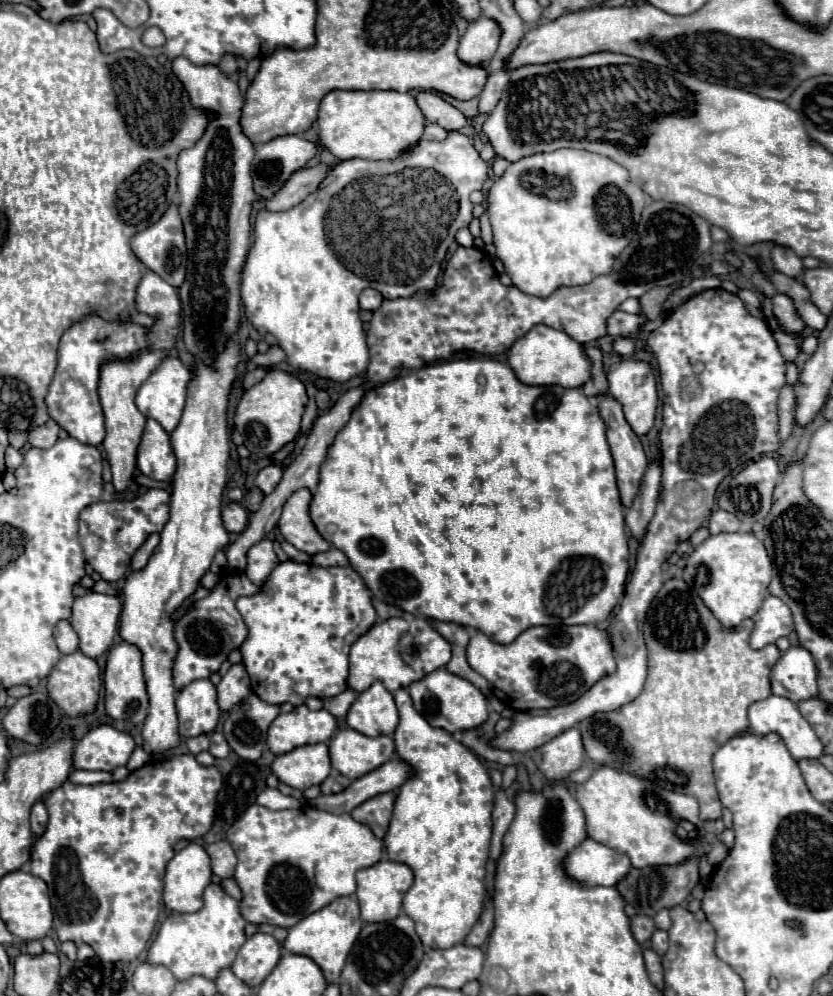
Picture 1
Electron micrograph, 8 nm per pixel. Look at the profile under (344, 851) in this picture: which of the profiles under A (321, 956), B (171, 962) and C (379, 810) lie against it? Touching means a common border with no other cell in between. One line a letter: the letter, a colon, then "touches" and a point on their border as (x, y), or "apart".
A: touches (320, 908)
B: touches (241, 913)
C: touches (366, 825)

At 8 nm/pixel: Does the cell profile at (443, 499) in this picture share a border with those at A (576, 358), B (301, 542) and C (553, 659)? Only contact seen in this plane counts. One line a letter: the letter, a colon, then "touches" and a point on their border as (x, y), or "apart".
A: touches (536, 385)
B: touches (314, 524)
C: touches (530, 627)

